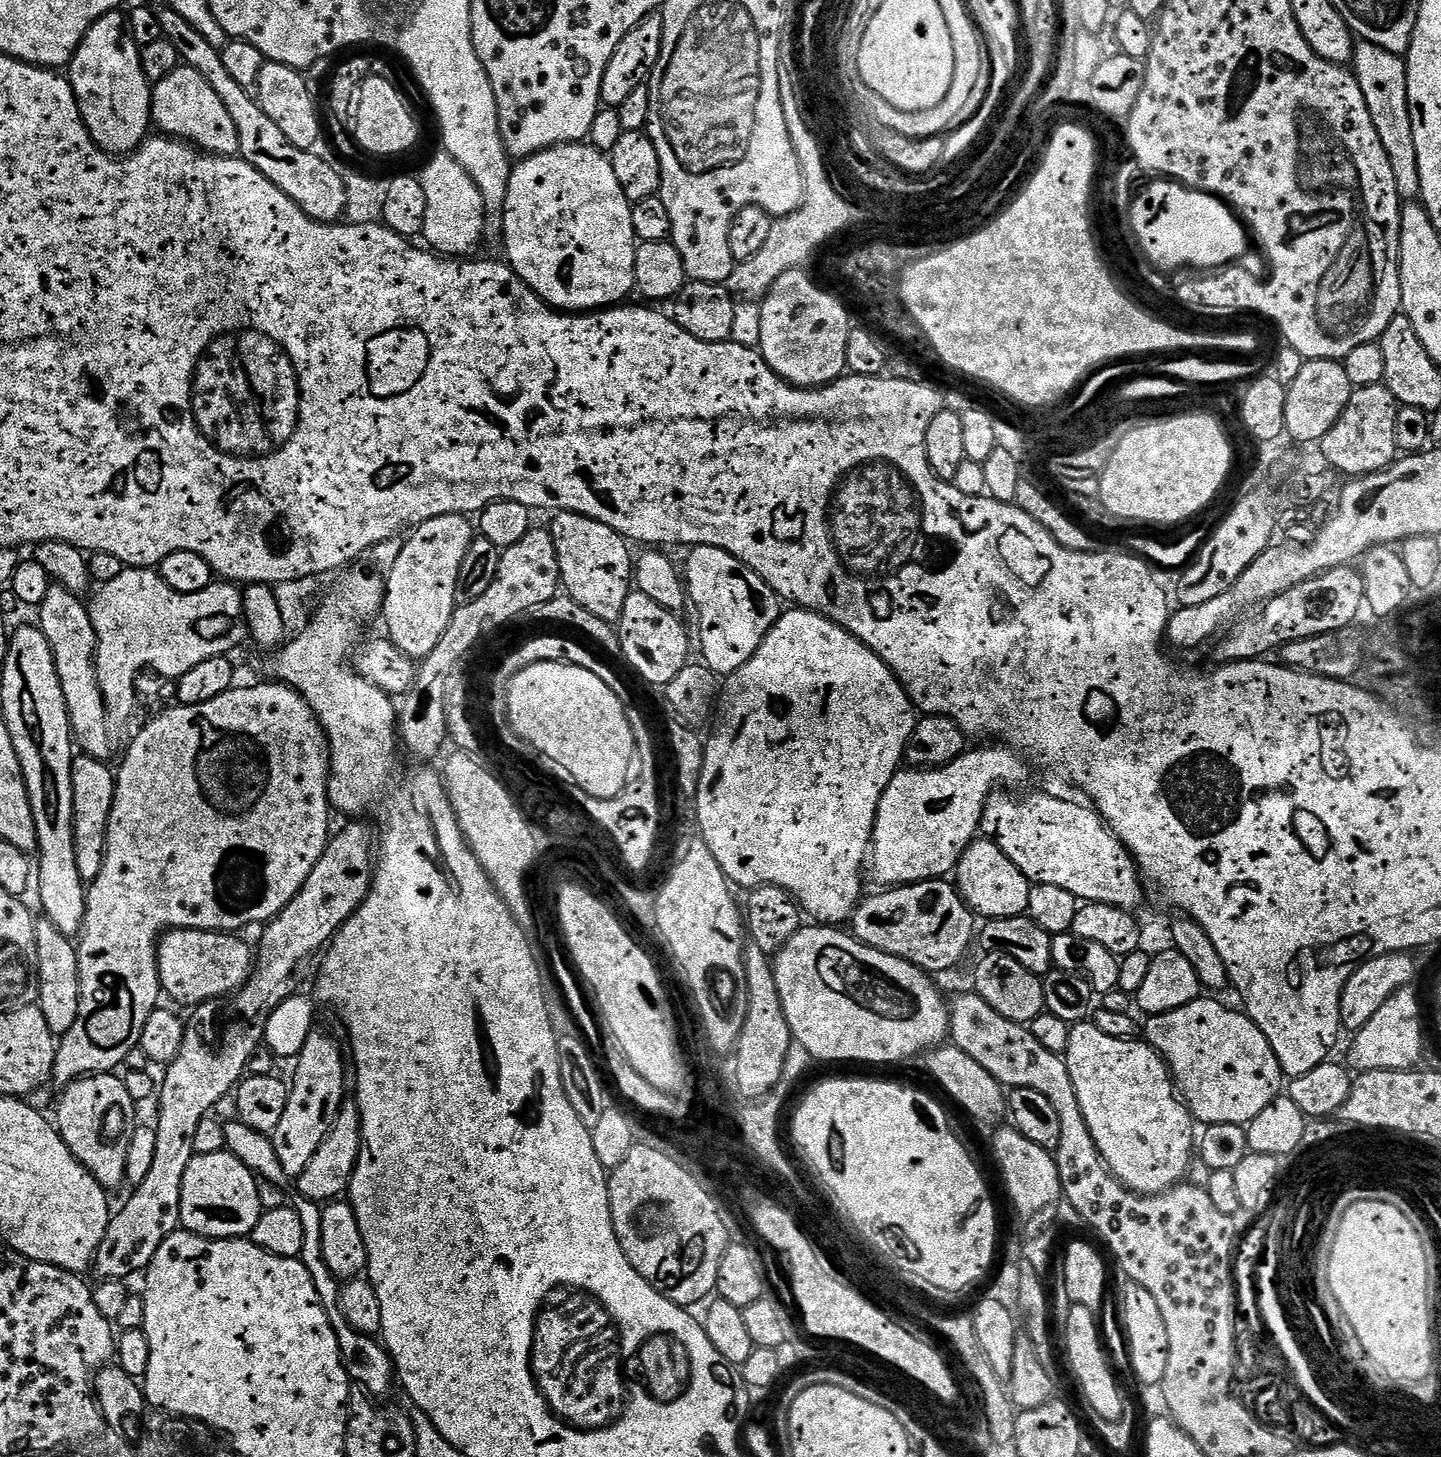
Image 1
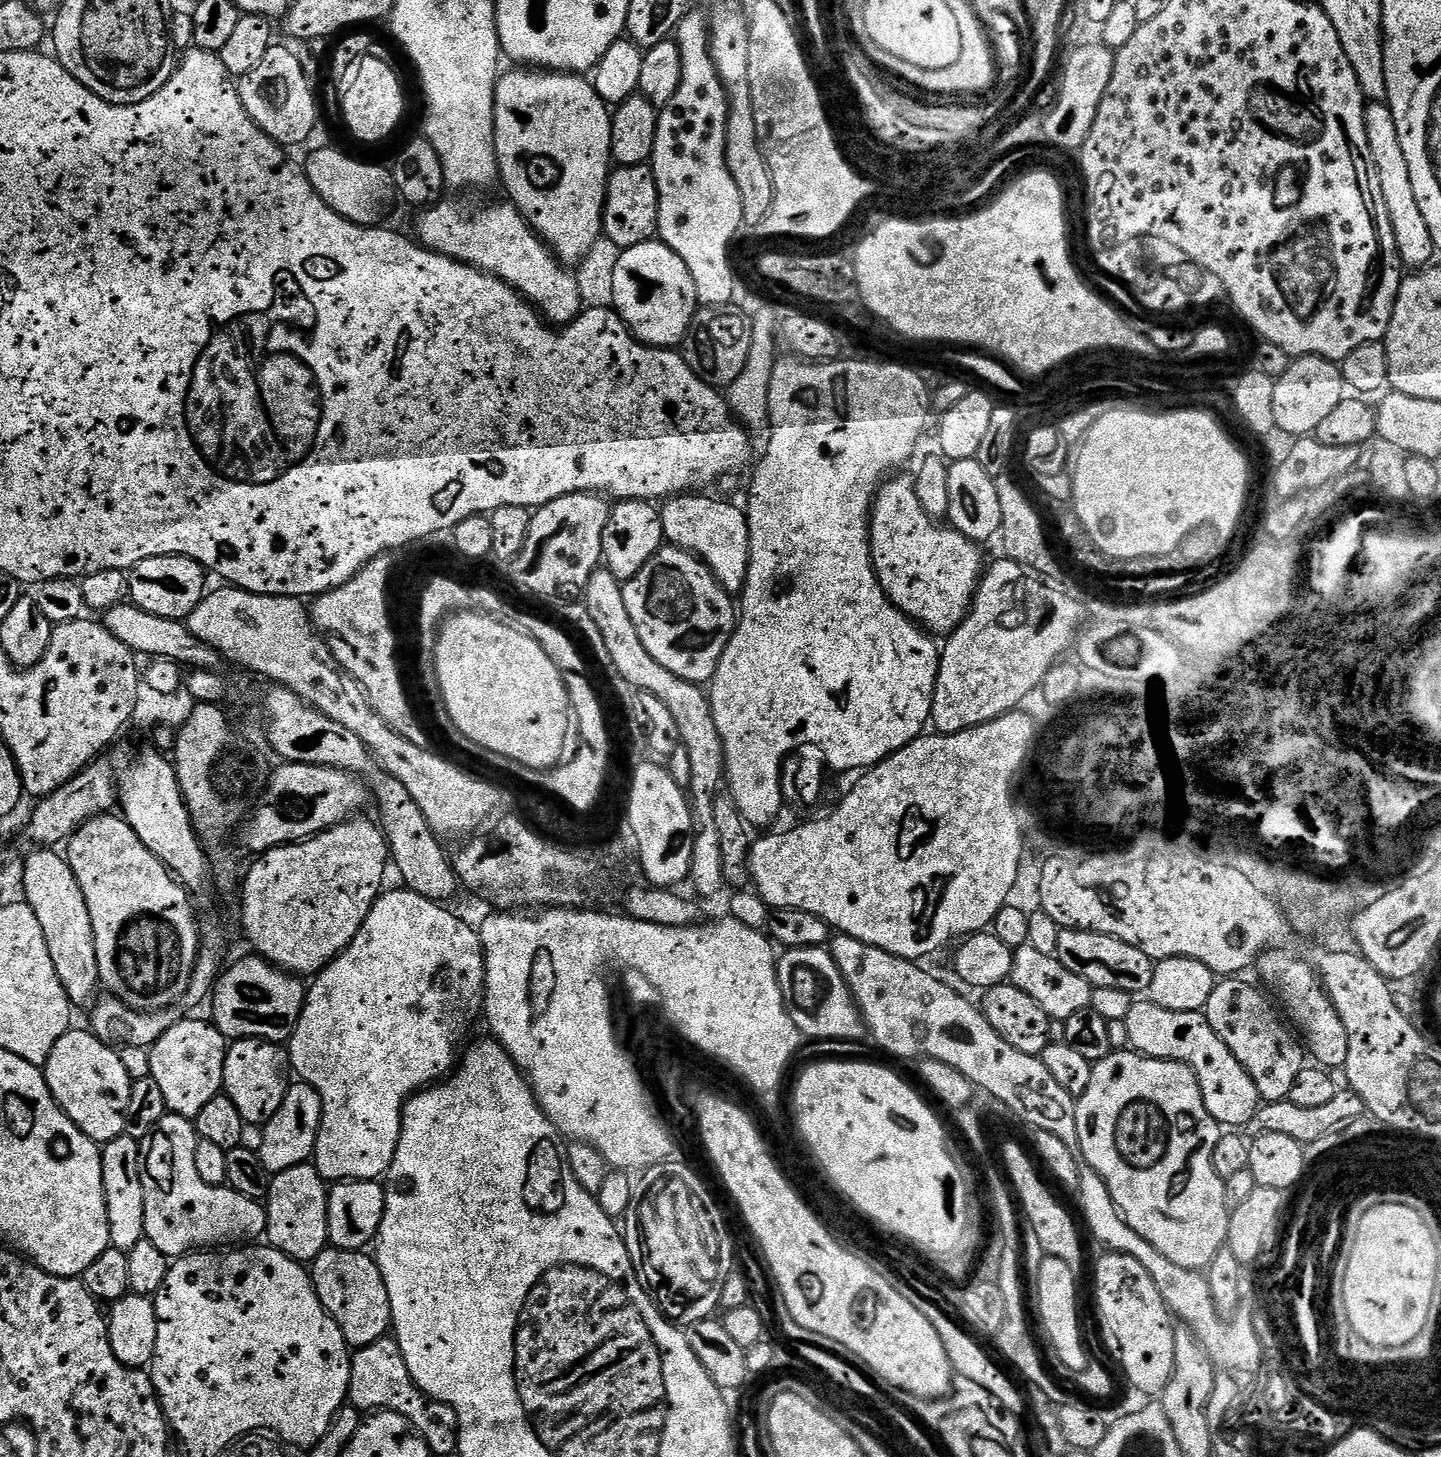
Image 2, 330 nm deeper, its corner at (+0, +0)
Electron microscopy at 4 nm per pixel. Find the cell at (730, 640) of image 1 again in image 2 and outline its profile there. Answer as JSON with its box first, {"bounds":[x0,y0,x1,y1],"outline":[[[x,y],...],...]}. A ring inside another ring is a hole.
{"bounds":[660,494,750,593],"outline":[[[685,494],[663,501],[660,517],[664,539],[669,545],[697,556],[715,574],[716,580],[727,592],[739,593],[748,577],[750,562],[750,538],[745,509],[735,508],[724,500],[704,495],[708,494]]]}

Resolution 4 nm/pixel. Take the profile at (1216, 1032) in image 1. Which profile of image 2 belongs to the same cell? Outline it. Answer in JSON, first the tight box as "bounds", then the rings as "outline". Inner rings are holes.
{"bounds":[1128,998,1262,1129],"outline":[[[1144,998],[1141,1002],[1133,1003],[1130,1014],[1128,1015],[1128,1033],[1130,1034],[1130,1045],[1141,1056],[1152,1056],[1155,1060],[1176,1060],[1179,1064],[1187,1064],[1192,1073],[1196,1076],[1196,1081],[1200,1083],[1200,1089],[1206,1102],[1206,1110],[1225,1129],[1240,1128],[1243,1129],[1254,1118],[1254,1114],[1260,1109],[1262,1103],[1258,1094],[1258,1086],[1254,1086],[1254,1078],[1234,1058],[1230,1046],[1218,1038],[1218,1034],[1210,1026],[1207,1015],[1204,1012],[1175,1012],[1166,1010],[1162,1006],[1153,1004],[1151,999]]]}

